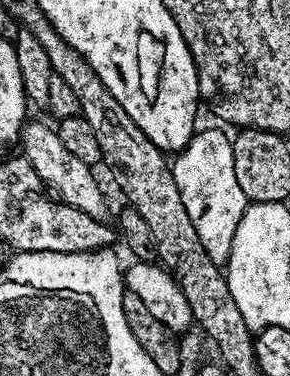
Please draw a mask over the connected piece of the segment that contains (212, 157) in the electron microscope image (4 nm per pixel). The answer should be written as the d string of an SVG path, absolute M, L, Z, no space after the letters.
M203 130L171 159L170 165L174 184L178 184L182 204L186 204L190 220L194 220L194 228L198 232L198 240L202 240L202 248L206 248L206 256L224 264L232 251L238 220L242 220L250 203L238 184L238 176L234 176L232 138L220 130Z

